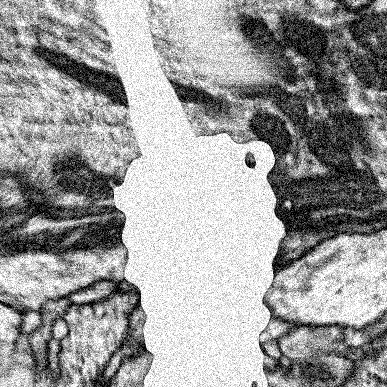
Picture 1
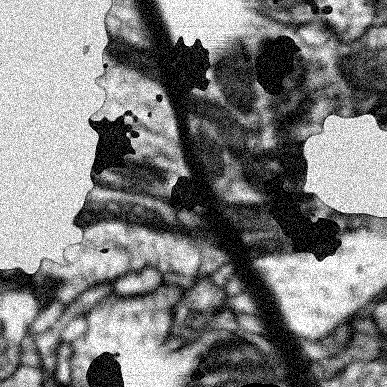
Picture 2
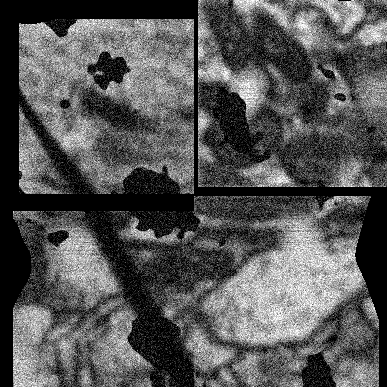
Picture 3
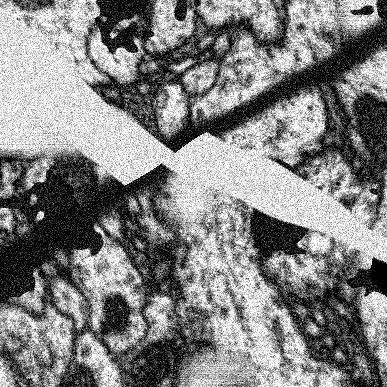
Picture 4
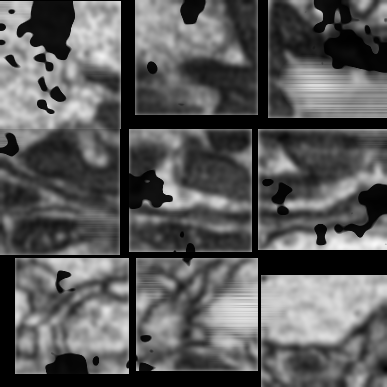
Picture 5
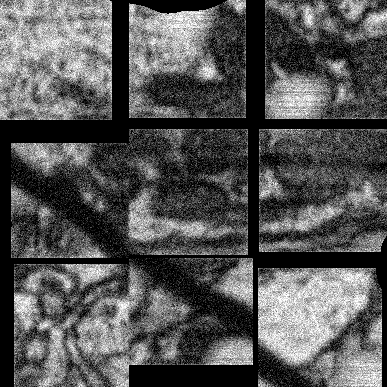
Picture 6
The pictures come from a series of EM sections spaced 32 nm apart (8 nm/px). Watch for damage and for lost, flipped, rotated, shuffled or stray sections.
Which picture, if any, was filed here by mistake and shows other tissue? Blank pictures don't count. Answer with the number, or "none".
4

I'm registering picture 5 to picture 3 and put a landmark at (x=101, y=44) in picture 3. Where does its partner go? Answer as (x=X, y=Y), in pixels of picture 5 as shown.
(x=91, y=15)

